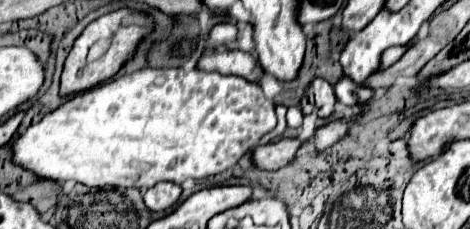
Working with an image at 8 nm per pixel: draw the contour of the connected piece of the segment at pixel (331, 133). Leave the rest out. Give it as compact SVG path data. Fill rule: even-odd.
M342 119L342 121L332 121L332 123L324 125L324 127L320 127L312 137L314 147L318 151L322 151L322 149L328 149L330 145L334 145L340 137L344 137L350 123L352 123L352 119Z

